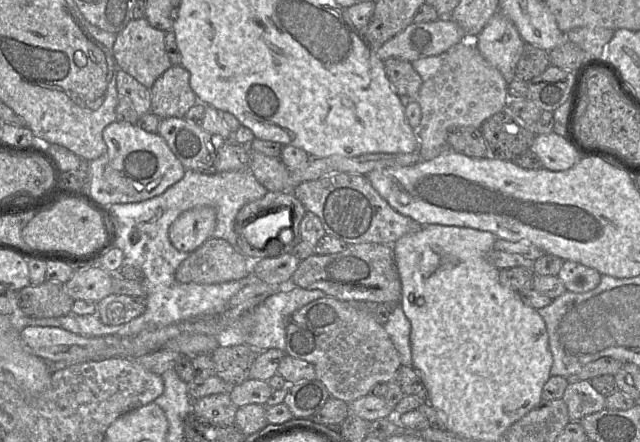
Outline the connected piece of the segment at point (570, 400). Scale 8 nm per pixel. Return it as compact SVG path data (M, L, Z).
M584 380L570 382L562 397L570 421L579 421L587 415L606 409L605 398L593 388L590 381Z

